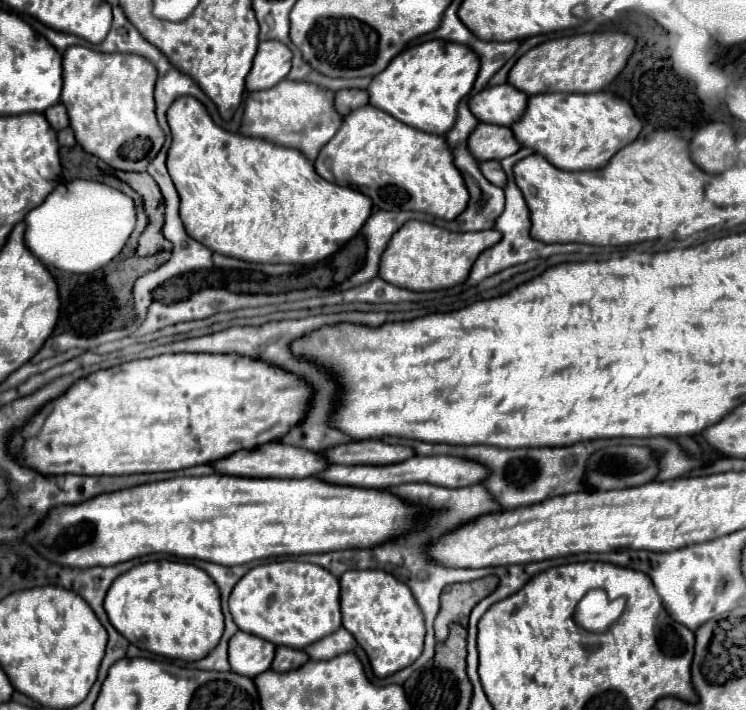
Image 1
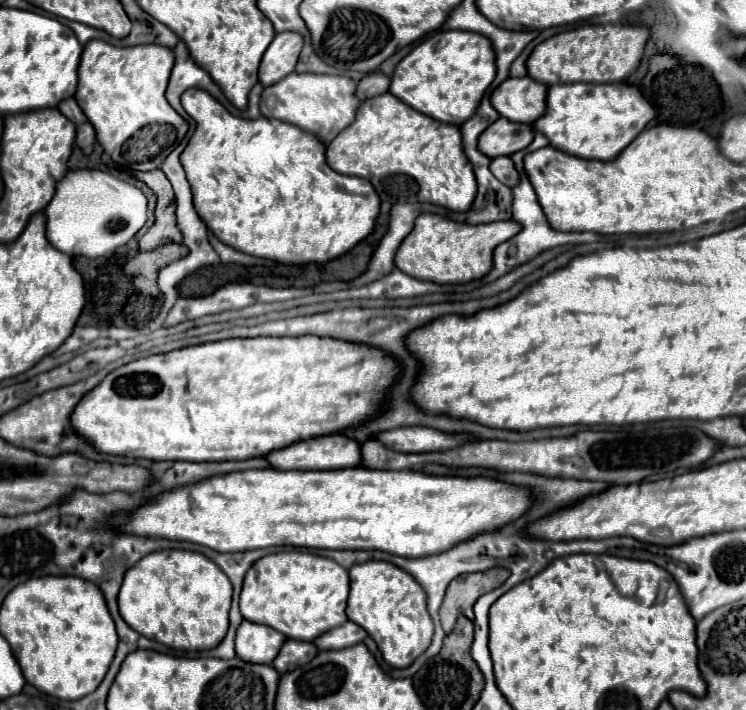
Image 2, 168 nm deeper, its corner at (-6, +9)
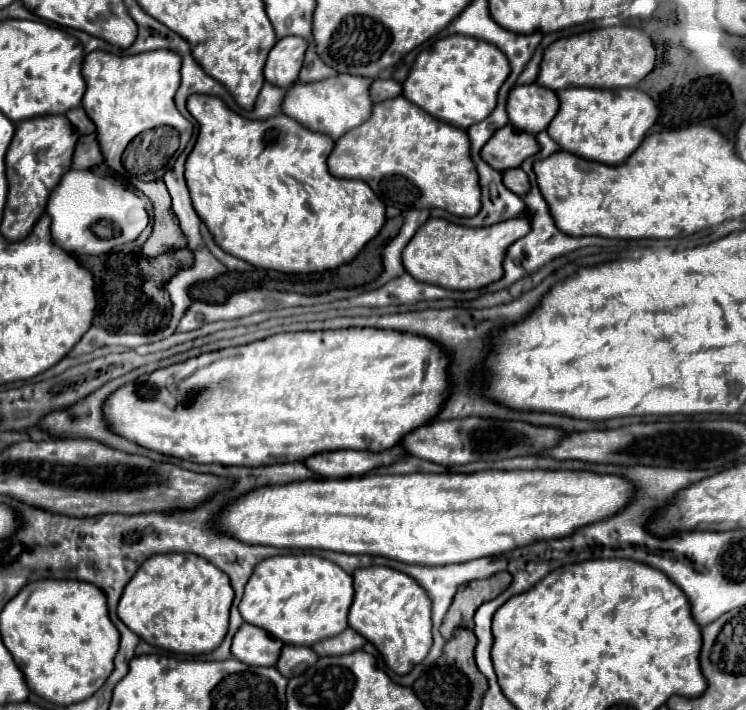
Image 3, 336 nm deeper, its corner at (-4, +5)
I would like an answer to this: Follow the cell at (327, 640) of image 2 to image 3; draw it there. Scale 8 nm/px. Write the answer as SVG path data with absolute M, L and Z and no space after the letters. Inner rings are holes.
M347 627L343 633L331 637L331 639L325 639L325 641L319 641L313 645L315 653L319 657L325 657L325 655L343 655L343 653L351 653L351 651L357 651L365 645L365 637L359 635L357 631L353 631L351 627Z

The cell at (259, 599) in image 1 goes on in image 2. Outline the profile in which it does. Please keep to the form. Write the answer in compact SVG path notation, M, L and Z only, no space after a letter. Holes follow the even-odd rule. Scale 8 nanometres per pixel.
M281 551L261 557L245 575L241 615L253 623L273 627L289 639L313 641L347 621L347 597L349 573L333 559L307 551Z

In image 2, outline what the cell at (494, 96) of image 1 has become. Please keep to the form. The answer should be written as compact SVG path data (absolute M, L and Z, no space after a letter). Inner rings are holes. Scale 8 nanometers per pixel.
M507 79L491 95L493 107L501 117L515 123L535 123L547 109L547 85L531 79Z

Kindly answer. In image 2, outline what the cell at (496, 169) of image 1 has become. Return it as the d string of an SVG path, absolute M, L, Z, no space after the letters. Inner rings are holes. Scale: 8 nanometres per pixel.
M497 157L497 159L493 159L491 161L491 169L493 169L493 175L499 181L505 181L505 185L515 187L519 183L519 173L517 173L511 157Z

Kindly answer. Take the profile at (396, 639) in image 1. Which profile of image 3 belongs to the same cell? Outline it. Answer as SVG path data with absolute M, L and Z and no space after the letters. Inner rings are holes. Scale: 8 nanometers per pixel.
M371 565L353 573L355 597L349 609L349 627L371 641L387 667L399 675L409 673L431 649L431 601L425 589L405 573Z

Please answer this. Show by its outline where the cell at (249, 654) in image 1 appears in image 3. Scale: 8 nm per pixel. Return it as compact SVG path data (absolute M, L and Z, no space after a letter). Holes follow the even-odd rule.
M243 623L233 637L231 653L235 659L247 665L267 665L273 667L279 659L283 641L271 637L265 629L251 623Z

